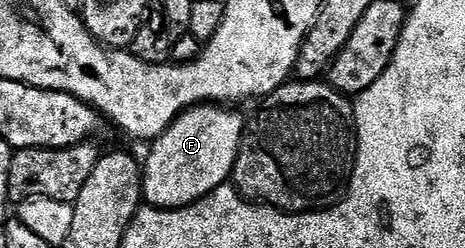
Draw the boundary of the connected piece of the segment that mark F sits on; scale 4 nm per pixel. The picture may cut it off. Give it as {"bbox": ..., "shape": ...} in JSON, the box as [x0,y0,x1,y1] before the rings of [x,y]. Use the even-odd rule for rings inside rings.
{"bbox":[142,103,246,209],"shape":[[[214,103],[195,105],[183,111],[170,128],[151,144],[147,159],[142,167],[142,195],[149,206],[158,209],[184,209],[205,195],[212,193],[220,185],[227,184],[236,168],[237,155],[246,135],[246,121],[243,117],[230,111],[228,107]]]}

